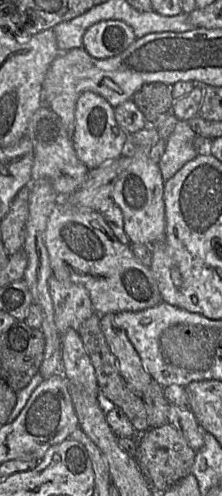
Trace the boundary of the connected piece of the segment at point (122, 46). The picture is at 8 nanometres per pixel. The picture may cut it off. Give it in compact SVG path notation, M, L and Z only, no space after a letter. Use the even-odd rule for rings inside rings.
M102 20L85 31L83 48L93 58L107 59L122 53L135 40L133 28L125 22Z

